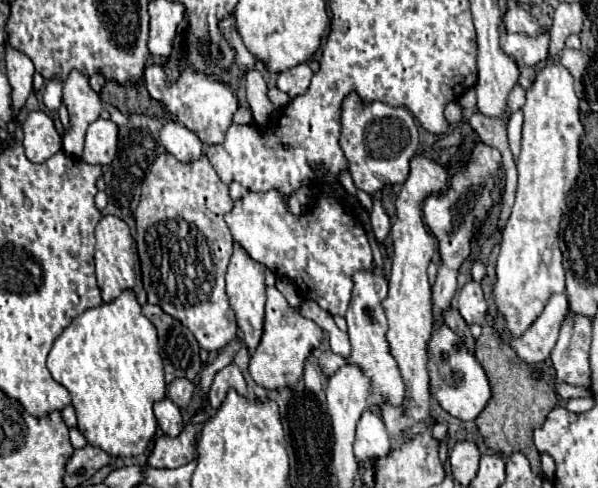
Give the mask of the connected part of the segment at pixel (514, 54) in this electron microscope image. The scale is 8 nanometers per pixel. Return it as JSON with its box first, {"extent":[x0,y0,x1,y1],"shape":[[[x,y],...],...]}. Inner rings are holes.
{"extent":[499,20,549,66],"shape":[[[501,20],[499,24],[499,42],[501,50],[517,64],[517,66],[537,66],[547,58],[549,48],[549,34],[543,32],[537,38],[523,36],[523,34],[509,34]]]}

